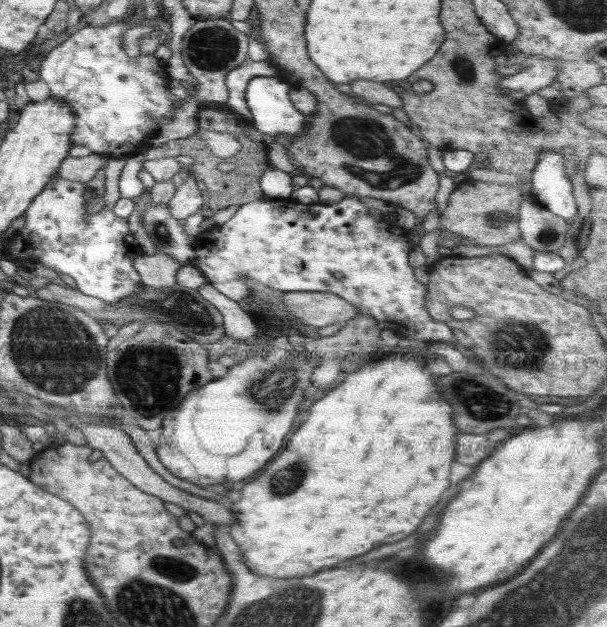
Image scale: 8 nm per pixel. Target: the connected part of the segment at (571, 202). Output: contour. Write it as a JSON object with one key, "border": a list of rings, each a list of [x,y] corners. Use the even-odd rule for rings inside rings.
{"border":[[[544,153],[534,172],[528,176],[532,182],[530,197],[535,203],[548,208],[563,217],[572,227],[574,245],[582,230],[584,218],[578,216],[578,208],[573,197],[573,186],[564,170],[564,157],[560,153]]]}

